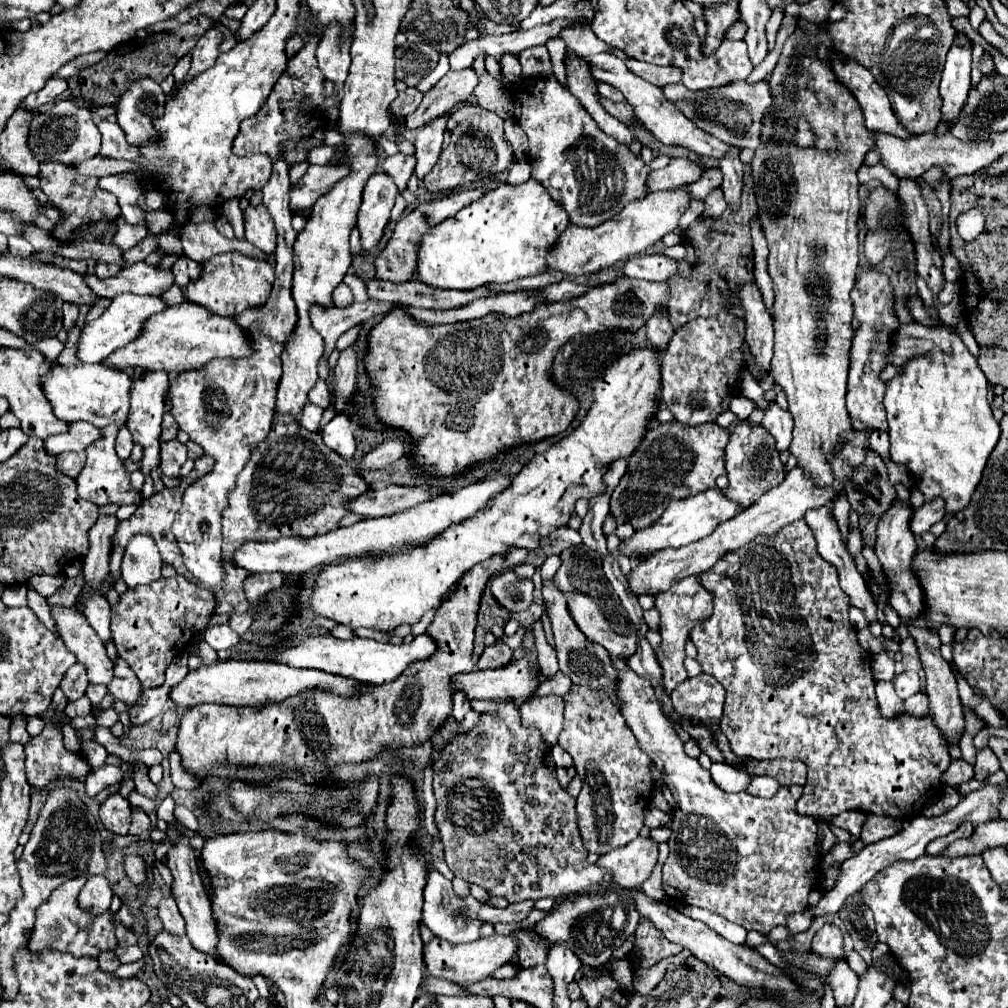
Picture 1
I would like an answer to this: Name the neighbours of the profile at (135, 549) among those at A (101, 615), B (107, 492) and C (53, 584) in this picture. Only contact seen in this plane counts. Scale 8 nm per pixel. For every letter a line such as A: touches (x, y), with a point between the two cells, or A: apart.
A: apart
B: apart
C: apart

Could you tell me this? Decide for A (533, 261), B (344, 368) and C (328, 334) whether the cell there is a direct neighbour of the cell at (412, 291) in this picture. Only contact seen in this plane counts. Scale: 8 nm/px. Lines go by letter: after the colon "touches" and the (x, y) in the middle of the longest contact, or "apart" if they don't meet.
A: touches (447, 289)
B: apart
C: touches (382, 301)

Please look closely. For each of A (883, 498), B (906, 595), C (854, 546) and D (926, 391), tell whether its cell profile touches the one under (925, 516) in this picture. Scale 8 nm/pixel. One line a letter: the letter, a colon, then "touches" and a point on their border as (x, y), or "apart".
A: apart
B: touches (909, 523)
C: apart
D: touches (941, 497)

